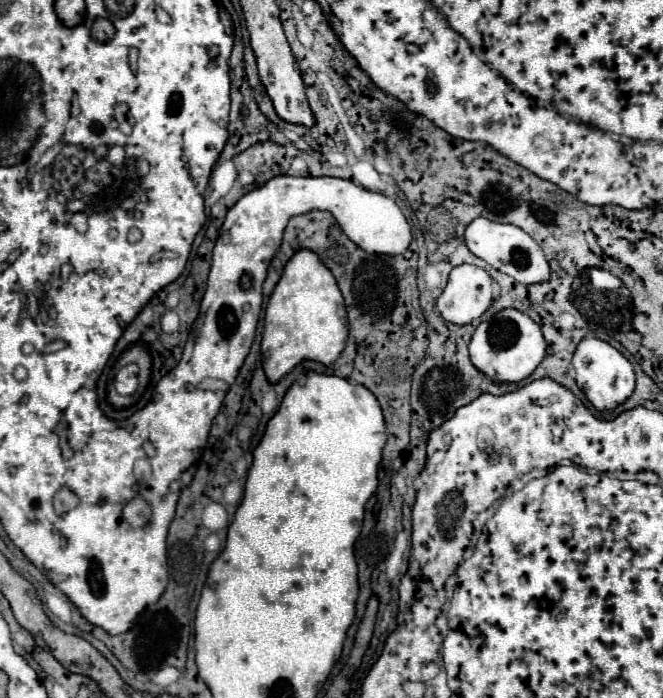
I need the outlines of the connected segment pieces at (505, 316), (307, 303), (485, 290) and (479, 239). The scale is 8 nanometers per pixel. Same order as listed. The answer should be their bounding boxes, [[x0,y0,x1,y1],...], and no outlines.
[[468,307,546,383],[262,249,348,383],[436,265,492,325],[464,217,550,283]]

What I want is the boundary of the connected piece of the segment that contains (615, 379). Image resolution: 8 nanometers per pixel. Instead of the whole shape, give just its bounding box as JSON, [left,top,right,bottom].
[572,337,634,411]

